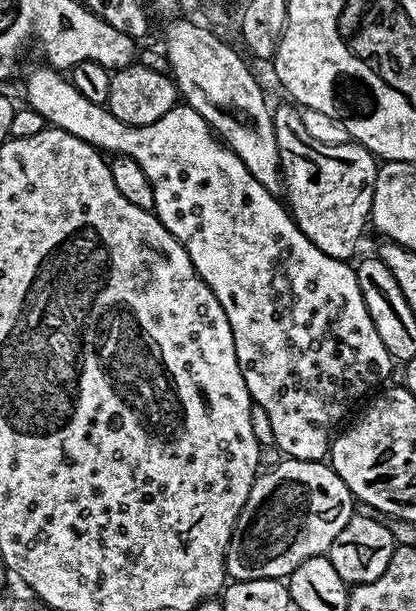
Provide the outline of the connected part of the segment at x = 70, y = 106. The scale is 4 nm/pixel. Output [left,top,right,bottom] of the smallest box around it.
[24,65,394,460]

